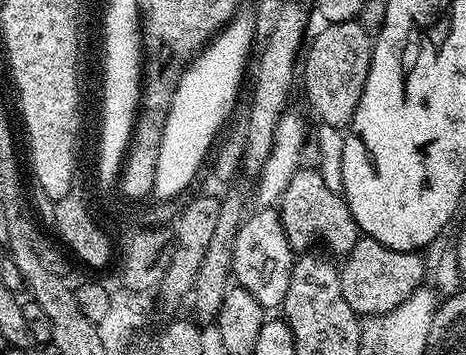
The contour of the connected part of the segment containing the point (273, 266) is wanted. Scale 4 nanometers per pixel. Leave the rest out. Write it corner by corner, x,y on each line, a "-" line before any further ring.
257,207
240,223
234,239
231,275
241,288
250,290
254,298
266,310
279,309
286,298
286,286
290,286
290,274
294,253
286,238
286,230
275,207

